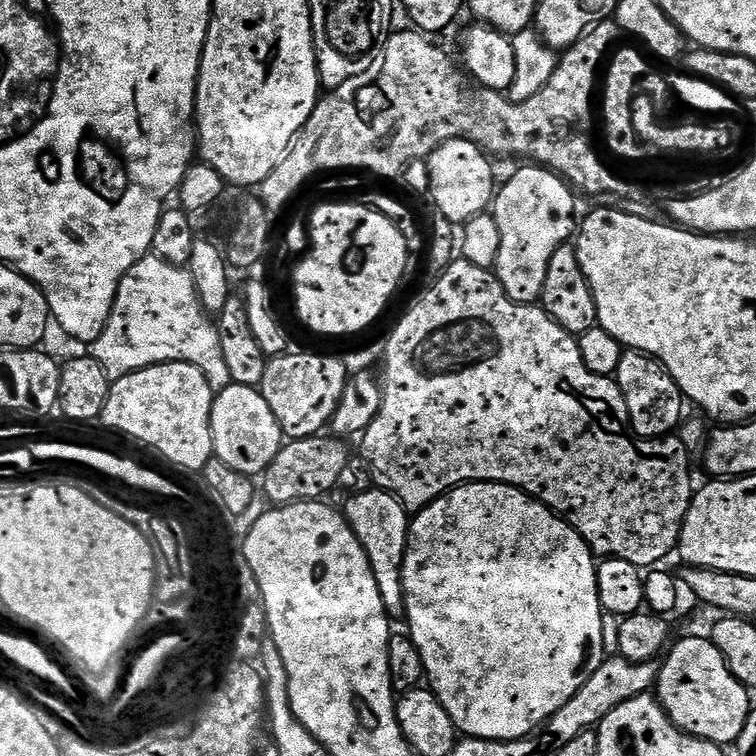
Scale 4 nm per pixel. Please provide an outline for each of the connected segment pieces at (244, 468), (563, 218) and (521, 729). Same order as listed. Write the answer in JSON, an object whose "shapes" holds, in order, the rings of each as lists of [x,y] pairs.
{"shapes":[[[[231,383],[219,389],[212,401],[210,426],[215,459],[230,466],[230,470],[238,470],[253,478],[266,471],[270,462],[274,462],[278,450],[286,443],[278,418],[274,418],[270,406],[266,406],[266,398],[262,398],[259,388]]],[[[520,166],[505,184],[503,181],[499,185],[490,205],[490,215],[498,222],[502,234],[494,271],[514,302],[536,304],[539,301],[554,250],[569,243],[577,231],[575,195],[563,176],[543,166]]],[[[479,480],[477,484],[461,484],[458,488],[451,488],[446,495],[439,496],[434,502],[430,502],[430,506],[426,506],[411,517],[408,530],[408,545],[406,546],[406,558],[402,566],[404,616],[406,617],[406,621],[408,620],[406,632],[407,635],[412,637],[414,646],[418,646],[418,654],[422,654],[427,687],[438,698],[438,702],[442,702],[446,714],[450,714],[457,733],[463,734],[464,736],[473,736],[474,738],[486,738],[487,740],[513,740],[514,738],[528,736],[536,728],[540,728],[545,724],[555,712],[562,710],[562,706],[566,706],[566,702],[570,702],[570,698],[574,698],[574,694],[578,694],[578,690],[582,690],[582,686],[588,681],[590,674],[594,674],[594,670],[598,670],[598,666],[606,659],[602,638],[602,616],[605,611],[601,608],[600,599],[598,598],[598,582],[596,581],[597,567],[597,557],[594,555],[592,549],[588,547],[588,543],[561,516],[550,511],[545,504],[538,502],[532,496],[527,496],[522,489],[515,488],[509,484],[495,484],[489,480]]]]}

